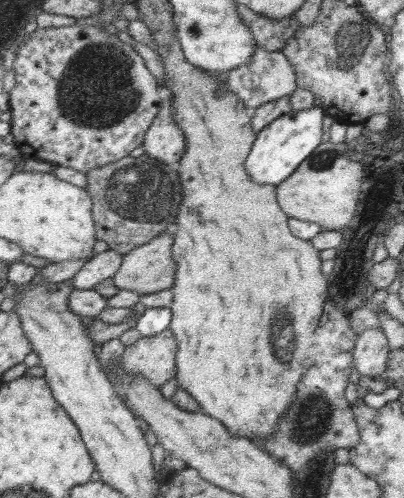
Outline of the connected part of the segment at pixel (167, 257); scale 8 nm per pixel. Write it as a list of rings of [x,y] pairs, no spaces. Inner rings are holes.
[[[172,230],[166,231],[154,237],[149,243],[132,249],[123,257],[121,266],[113,275],[114,284],[121,290],[134,290],[138,294],[151,294],[165,289],[171,289],[174,285],[174,273],[176,273],[176,260],[173,257]]]

